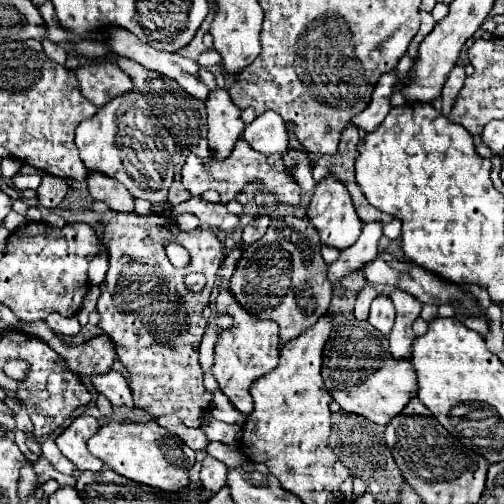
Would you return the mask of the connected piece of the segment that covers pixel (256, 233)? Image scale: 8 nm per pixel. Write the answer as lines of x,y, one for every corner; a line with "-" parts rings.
263,215
259,219
253,219
253,221
245,223
245,227
243,227
243,243
245,245
251,245
251,243
259,241
265,235
269,223
271,223
271,217
269,215

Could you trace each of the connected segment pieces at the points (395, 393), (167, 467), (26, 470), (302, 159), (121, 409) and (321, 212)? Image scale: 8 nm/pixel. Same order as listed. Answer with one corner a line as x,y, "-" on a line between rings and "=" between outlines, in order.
353,321
345,327
345,331
331,329
325,349
323,349
321,377
323,377
323,383
329,389
331,397
341,405
343,411
361,415
377,425
387,425
391,421
391,417
395,417
403,411
403,407
411,401
411,395
417,393
417,381
415,381
417,377
415,377
413,365
409,361
395,361
387,349
389,349
387,337
383,333
371,329
371,325
367,321
=
111,419
89,439
87,447
111,471
135,483
149,485
167,493
179,493
189,485
187,473
195,463
195,451
191,451
177,435
171,435
167,429
159,427
153,421
131,425
=
25,465
23,469
21,469
21,481
19,481
19,499
21,501
25,501
27,497
29,497
29,493
33,491
33,487
35,487
35,471
33,471
33,467
31,465
=
289,149
289,151
283,155
283,161
285,161
285,171
299,183
299,187
305,189
305,191
313,191
315,179
313,179
313,175
311,175
311,165
309,165
307,153
=
109,371
105,375
95,375
93,377
93,387
97,389
97,393
105,395
111,401
113,413
119,419
125,419
125,415
135,407
133,395
131,395
131,389
129,389
129,383
117,371
=
327,177
321,183
317,183
307,217
313,223
313,227
317,229
321,243
329,245
329,247
337,247
339,251
351,247
363,229
363,223
359,221
355,207
351,205
351,195
347,193
345,185
341,181
335,181
333,177

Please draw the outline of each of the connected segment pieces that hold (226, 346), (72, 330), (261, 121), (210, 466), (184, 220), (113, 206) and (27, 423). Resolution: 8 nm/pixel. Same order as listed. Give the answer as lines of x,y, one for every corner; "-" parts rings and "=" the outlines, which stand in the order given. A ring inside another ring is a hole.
233,249
229,253
229,257
225,259
223,267
221,267
221,277
223,277
223,289
217,297
217,313
215,315
223,315
223,313
229,313
233,317
233,327
223,331
217,339
217,345
215,345
215,365
213,365
213,375
219,383
219,389
221,393
229,399
229,403
249,415
251,409
253,409
253,399
249,395
249,387
253,381
257,381
259,377
263,377
265,373
269,373
271,369
275,369
275,365
279,363
279,327
275,325
275,321
261,321
257,317
253,317
251,313
247,313
237,301
235,297
231,297
229,293
229,279
235,271
235,265
239,261
239,257
243,255
243,249
=
51,313
45,319
47,327
59,335
77,335
81,331
81,325
77,321
77,317
63,317
59,313
=
265,111
251,125
247,125
243,139
247,139
247,143
263,155
285,153
289,149
285,123
275,111
=
207,455
207,459
201,461
201,485
207,491
211,491
215,495
225,485
225,477
227,477
227,467
221,461
217,461
209,455
=
185,213
185,215
179,215
177,217
177,225
179,225
181,231
193,231
193,229
199,227
199,219
195,215
=
93,173
87,177
89,183
89,193
95,201
103,201
107,203
107,207
111,211
117,213
133,213
135,211
135,197
125,189
123,183
111,179
111,177
103,177
101,173
=
22,404
22,411
18,411
15,416
15,428
25,433
33,431
33,424
29,418
26,407

